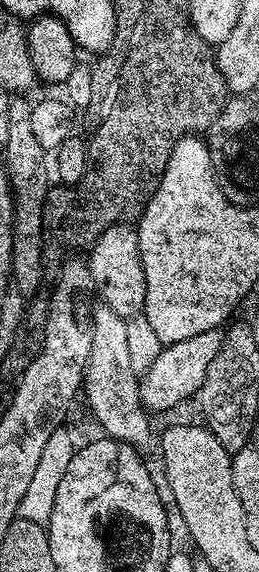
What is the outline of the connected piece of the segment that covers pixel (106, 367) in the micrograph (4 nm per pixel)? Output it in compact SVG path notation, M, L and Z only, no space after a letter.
M95 306L92 324L88 328L89 350L83 374L82 394L86 396L93 416L107 437L142 450L150 442L150 422L139 396L139 379L129 359L126 321L106 306Z

